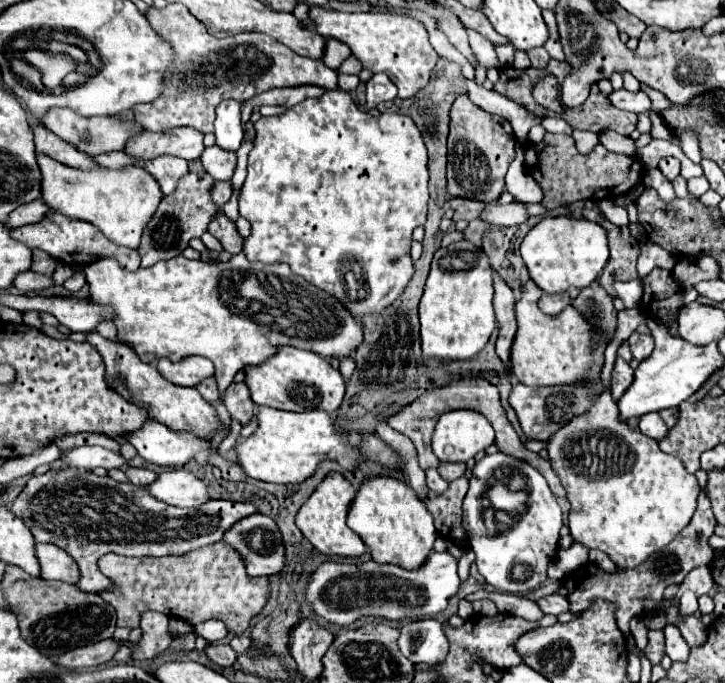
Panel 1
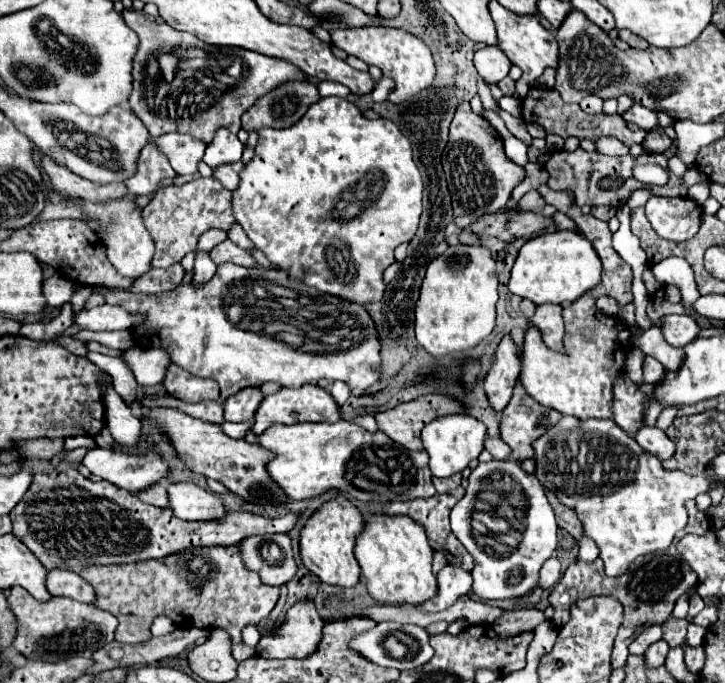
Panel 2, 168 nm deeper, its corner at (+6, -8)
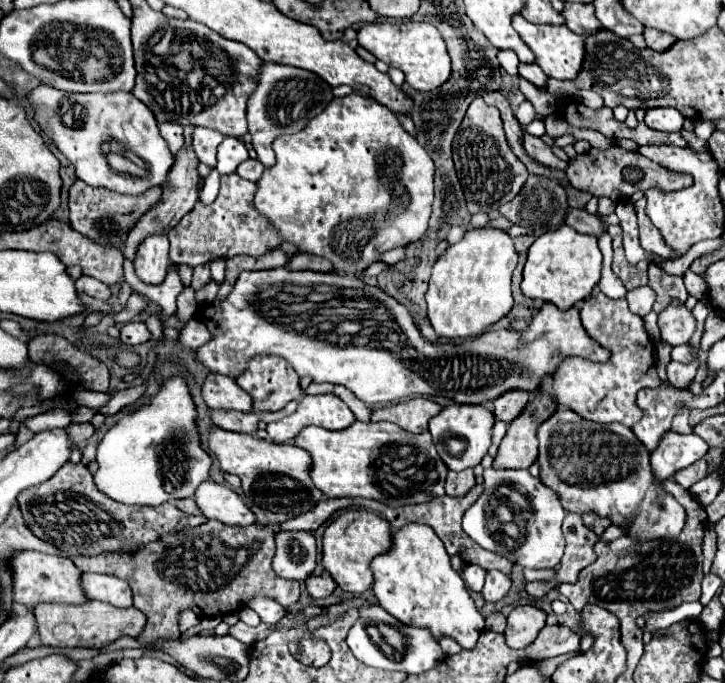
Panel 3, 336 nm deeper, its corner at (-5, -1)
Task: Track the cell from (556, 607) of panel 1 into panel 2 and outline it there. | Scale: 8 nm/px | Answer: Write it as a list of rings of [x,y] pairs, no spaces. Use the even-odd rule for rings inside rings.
[[[516,609],[500,615],[492,623],[492,627],[498,633],[498,637],[516,637],[524,631],[534,631],[534,627],[542,621],[546,621],[546,617],[538,609]]]

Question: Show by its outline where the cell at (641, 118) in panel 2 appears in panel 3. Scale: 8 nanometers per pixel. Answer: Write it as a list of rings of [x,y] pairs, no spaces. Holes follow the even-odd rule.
[[[651,108],[645,114],[645,124],[663,132],[679,132],[683,126],[683,116],[675,108]]]

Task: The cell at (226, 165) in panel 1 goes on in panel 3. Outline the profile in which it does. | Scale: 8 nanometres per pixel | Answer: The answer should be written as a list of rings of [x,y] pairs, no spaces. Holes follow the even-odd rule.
[[[247,158],[245,162],[239,164],[237,168],[237,174],[245,180],[251,180],[251,182],[257,182],[257,178],[263,174],[265,166],[259,162],[259,160],[253,160],[253,158]]]

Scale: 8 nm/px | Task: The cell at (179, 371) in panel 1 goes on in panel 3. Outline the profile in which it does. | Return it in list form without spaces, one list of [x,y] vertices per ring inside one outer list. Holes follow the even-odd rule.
[[[215,372],[207,374],[201,386],[201,394],[209,408],[227,408],[241,412],[251,410],[249,394],[243,388],[239,388],[239,384],[233,378],[223,374],[215,374]]]

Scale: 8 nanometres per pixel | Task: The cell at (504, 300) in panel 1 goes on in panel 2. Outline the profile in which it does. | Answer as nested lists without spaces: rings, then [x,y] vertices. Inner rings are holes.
[[[506,335],[498,349],[496,361],[484,379],[484,391],[494,411],[502,411],[512,399],[512,389],[520,375],[520,359],[516,355],[516,343],[510,335]]]

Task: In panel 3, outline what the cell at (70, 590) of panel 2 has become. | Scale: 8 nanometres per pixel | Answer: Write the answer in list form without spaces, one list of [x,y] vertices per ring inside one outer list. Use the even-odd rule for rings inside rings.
[[[81,574],[83,594],[89,600],[101,600],[119,608],[131,606],[131,588],[125,580],[119,580],[109,574]]]

